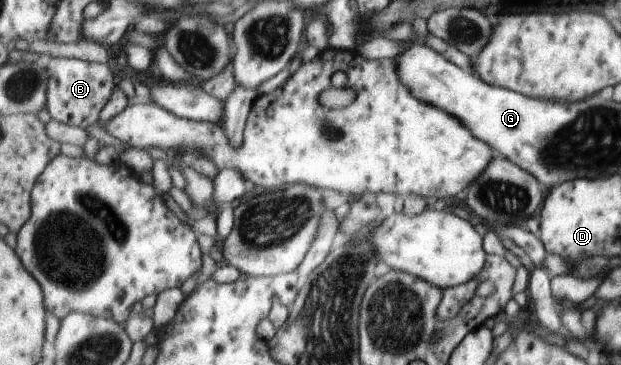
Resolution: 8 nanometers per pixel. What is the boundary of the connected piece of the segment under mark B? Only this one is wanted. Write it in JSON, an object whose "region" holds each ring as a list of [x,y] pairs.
{"region":[[[52,57],[45,63],[49,75],[47,110],[51,119],[83,129],[99,122],[104,105],[109,103],[116,90],[115,68],[110,68],[108,64],[64,57]]]}

